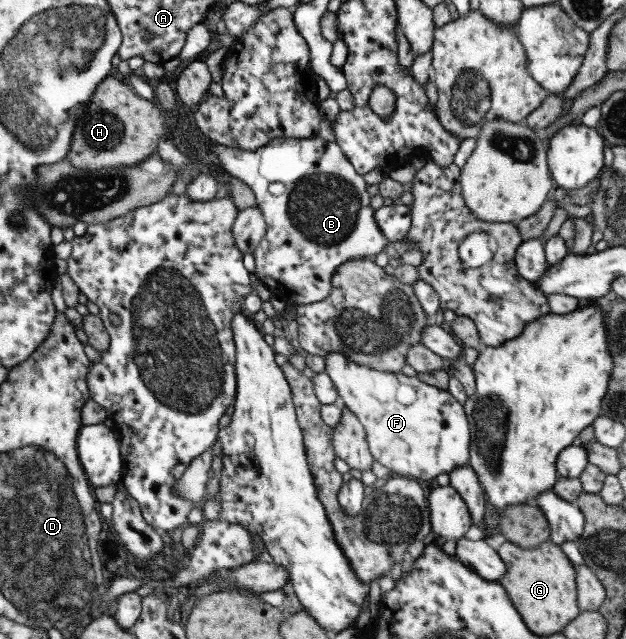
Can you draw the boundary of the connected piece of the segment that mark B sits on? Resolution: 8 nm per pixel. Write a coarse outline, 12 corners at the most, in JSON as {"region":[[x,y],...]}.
{"region":[[205,138],[266,228],[258,282],[320,302],[391,242],[334,141]]}

